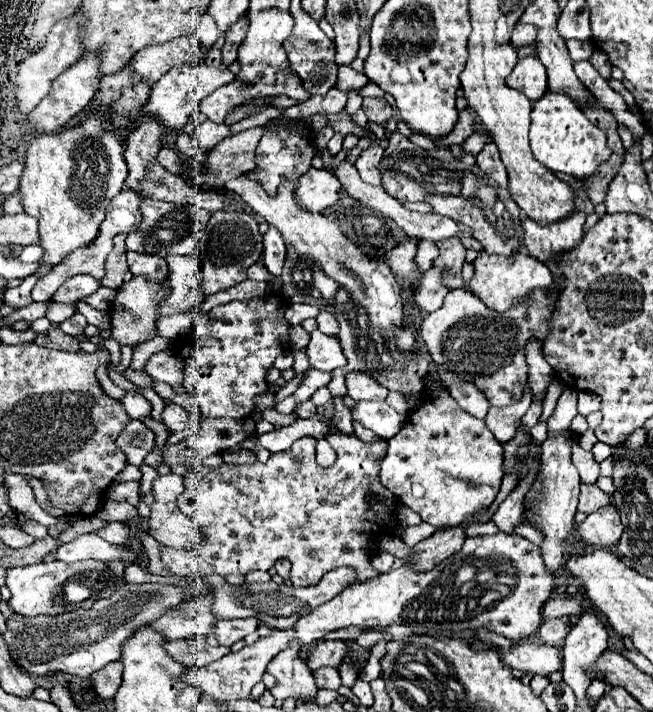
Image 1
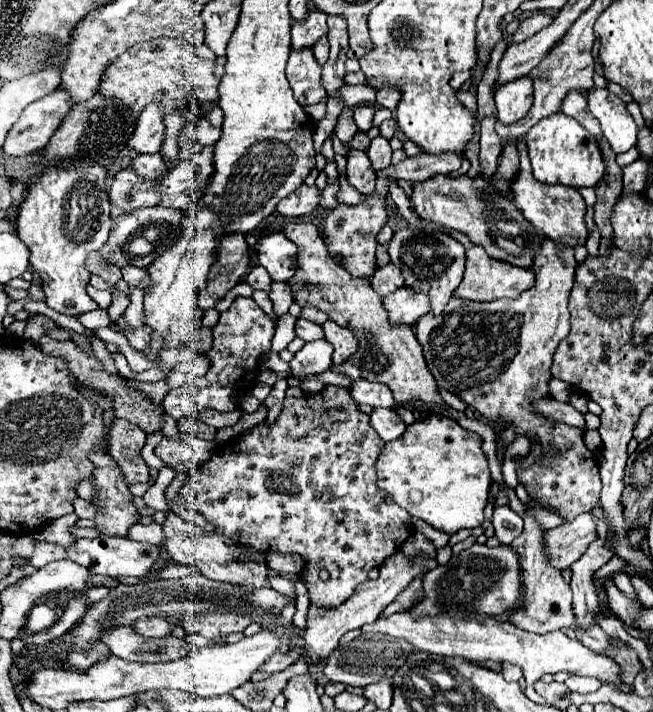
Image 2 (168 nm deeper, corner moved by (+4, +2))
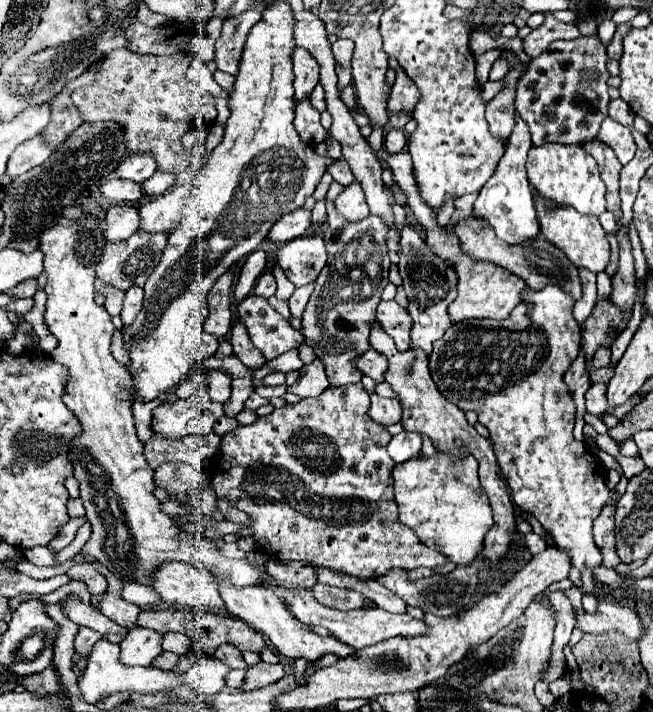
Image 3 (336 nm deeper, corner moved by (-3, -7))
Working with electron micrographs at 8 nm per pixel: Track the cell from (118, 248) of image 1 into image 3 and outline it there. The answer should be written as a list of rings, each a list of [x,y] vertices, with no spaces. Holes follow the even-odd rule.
[[[95,279],[95,291],[105,297],[103,307],[107,309],[109,315],[119,315],[121,313],[121,303],[123,303],[123,295],[125,295],[123,291],[119,291],[119,289],[103,283],[101,279]]]

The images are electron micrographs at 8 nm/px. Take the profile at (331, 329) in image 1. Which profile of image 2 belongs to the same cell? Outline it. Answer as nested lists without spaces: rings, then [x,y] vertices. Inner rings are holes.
[[[328,320],[328,322],[324,322],[322,330],[324,330],[324,338],[334,346],[334,354],[332,354],[334,364],[342,364],[348,356],[352,356],[356,352],[356,338],[346,328]]]

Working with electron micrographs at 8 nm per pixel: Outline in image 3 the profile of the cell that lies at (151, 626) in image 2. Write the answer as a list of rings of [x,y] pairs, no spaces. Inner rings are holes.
[[[133,627],[121,641],[121,663],[153,667],[153,659],[161,653],[161,635],[151,629]]]

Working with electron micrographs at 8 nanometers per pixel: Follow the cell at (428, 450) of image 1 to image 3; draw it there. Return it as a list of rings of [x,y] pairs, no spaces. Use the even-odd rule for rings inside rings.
[[[439,453],[429,459],[415,457],[393,469],[393,483],[399,521],[411,527],[423,545],[443,553],[457,567],[471,565],[477,559],[483,539],[493,527],[493,515],[477,479],[477,461],[471,455],[465,459]]]

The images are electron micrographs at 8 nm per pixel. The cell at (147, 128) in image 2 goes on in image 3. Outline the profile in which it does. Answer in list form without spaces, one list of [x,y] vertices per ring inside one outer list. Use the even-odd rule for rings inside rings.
[[[137,153],[137,155],[129,155],[121,161],[121,165],[115,169],[115,175],[119,179],[127,179],[127,181],[135,181],[135,183],[143,183],[145,179],[149,179],[155,173],[155,159],[149,153]]]

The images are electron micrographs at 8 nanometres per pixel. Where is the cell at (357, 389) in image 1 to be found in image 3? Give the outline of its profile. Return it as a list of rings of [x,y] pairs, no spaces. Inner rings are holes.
[[[371,395],[369,417],[379,425],[395,425],[401,421],[401,405],[397,399],[383,399],[379,395]]]

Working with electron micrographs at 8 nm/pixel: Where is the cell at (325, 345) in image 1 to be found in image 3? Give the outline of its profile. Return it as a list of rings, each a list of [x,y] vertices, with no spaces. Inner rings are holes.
[[[315,359],[309,365],[301,367],[299,373],[299,381],[289,385],[287,391],[299,395],[301,399],[309,399],[309,397],[319,397],[325,389],[327,389],[327,377],[325,377],[325,369],[321,365],[319,359]]]

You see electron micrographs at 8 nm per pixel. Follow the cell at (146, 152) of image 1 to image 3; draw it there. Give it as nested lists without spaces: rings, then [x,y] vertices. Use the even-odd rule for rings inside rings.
[[[115,205],[105,215],[105,241],[119,243],[129,239],[139,227],[139,209],[133,205]]]

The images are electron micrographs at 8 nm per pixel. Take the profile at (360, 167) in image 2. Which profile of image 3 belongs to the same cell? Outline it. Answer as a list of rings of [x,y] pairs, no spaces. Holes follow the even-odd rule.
[[[353,181],[349,187],[345,187],[345,191],[335,199],[335,209],[347,221],[359,221],[369,215],[369,207],[365,203],[363,189],[357,181]]]

